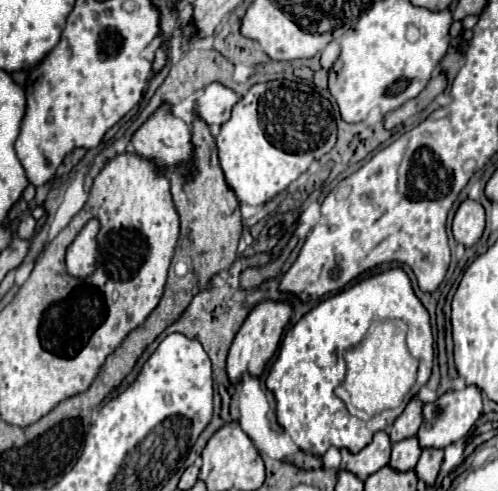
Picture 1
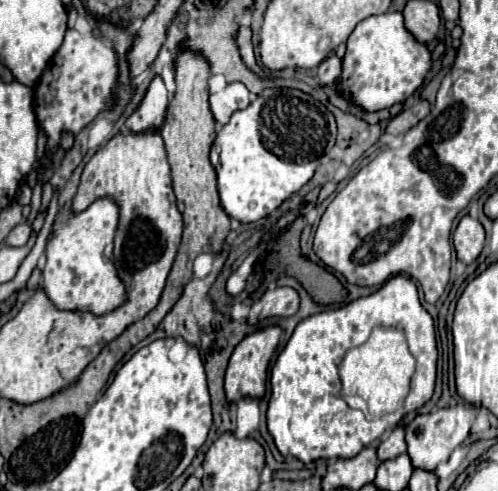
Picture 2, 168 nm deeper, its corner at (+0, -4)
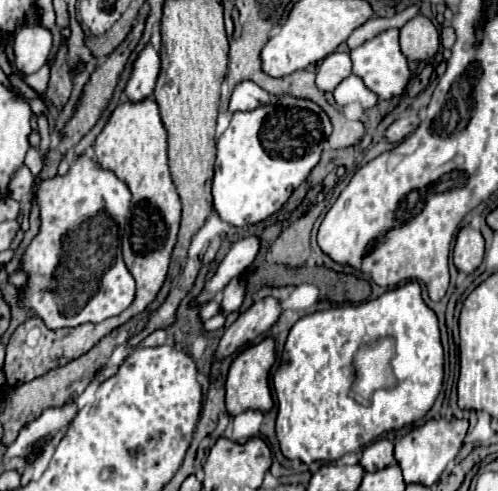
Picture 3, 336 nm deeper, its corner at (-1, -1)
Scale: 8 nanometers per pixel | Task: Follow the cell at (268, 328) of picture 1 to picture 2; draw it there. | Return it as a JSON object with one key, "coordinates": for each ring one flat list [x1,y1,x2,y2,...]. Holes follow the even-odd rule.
{"coordinates":[[278,325,274,327,266,327,266,329,260,329,256,333,250,333,248,337,244,337,232,357,230,357,230,363,228,363,228,369,226,369,226,399,232,403,232,401,240,401,244,397,252,397,252,399,262,399,264,393,266,393,266,377,268,377,268,367,270,367,270,359,278,347,278,341,280,341,280,333,282,329]]}

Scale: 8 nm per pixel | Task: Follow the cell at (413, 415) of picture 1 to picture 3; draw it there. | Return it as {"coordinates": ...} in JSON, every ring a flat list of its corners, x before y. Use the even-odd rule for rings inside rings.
{"coordinates":[[381,438,381,440,369,444,369,446,363,450,363,456,361,456,359,464,361,464,367,472,375,472,375,470,381,470,381,468,385,468,385,466,391,466,391,464,395,464,393,448,395,448,395,444,393,444,389,438]]}

